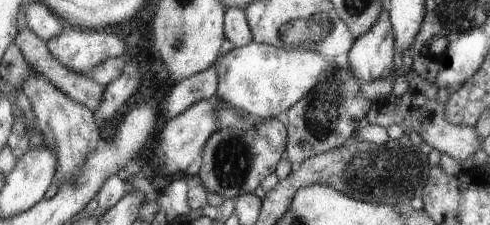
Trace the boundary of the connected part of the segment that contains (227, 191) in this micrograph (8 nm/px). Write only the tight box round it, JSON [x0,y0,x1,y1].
[199,119,289,200]

